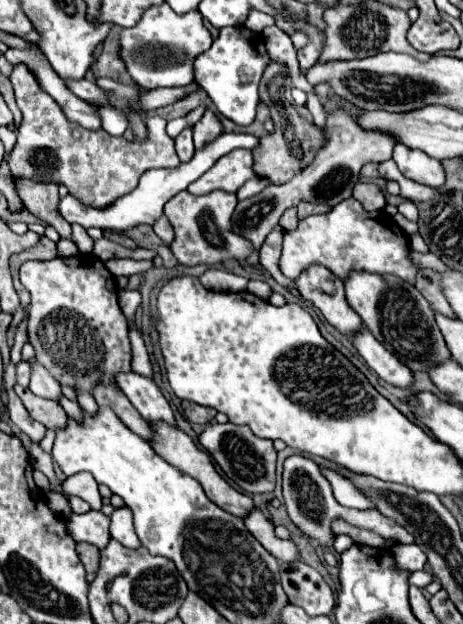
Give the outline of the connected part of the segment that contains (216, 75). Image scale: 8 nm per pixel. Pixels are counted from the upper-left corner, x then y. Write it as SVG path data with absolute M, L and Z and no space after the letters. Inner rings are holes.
M227 26L219 30L219 38L213 40L211 48L201 52L195 60L195 82L211 96L217 110L233 120L235 124L247 126L255 118L255 108L259 102L257 86L261 74L269 64L269 54L261 34L251 32L245 26Z

